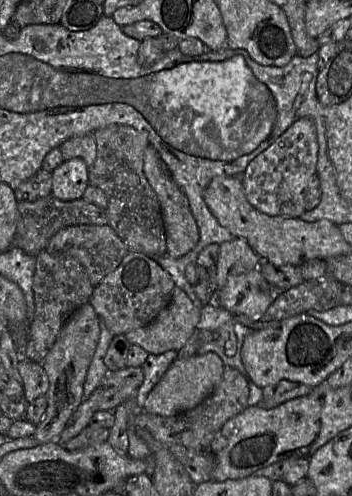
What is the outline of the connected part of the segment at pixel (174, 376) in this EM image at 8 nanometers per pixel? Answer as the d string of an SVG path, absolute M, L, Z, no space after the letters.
M213 352L174 360L148 394L143 406L144 411L169 417L195 408L209 397L221 382L224 368L221 358Z

